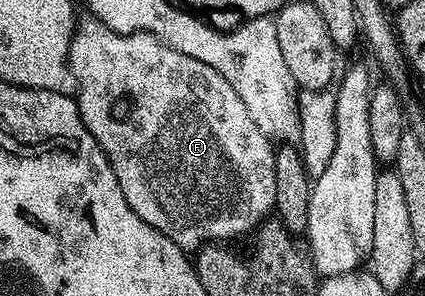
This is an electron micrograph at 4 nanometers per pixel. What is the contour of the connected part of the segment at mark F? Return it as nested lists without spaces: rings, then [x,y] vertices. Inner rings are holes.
[[[99,19],[88,20],[82,20],[76,26],[69,48],[69,66],[77,79],[75,100],[85,126],[111,163],[115,179],[119,179],[119,187],[123,187],[123,195],[127,203],[131,203],[135,215],[151,223],[151,227],[167,235],[167,239],[186,251],[196,251],[206,243],[229,243],[232,242],[232,237],[241,237],[244,233],[252,234],[274,212],[275,145],[263,131],[259,131],[259,127],[255,127],[255,119],[251,119],[247,107],[243,107],[243,99],[235,95],[235,87],[231,87],[231,83],[227,83],[227,79],[223,79],[223,75],[219,75],[215,67],[207,67],[207,63],[199,63],[199,59],[175,51],[170,45],[161,42],[154,33],[116,33]]]

